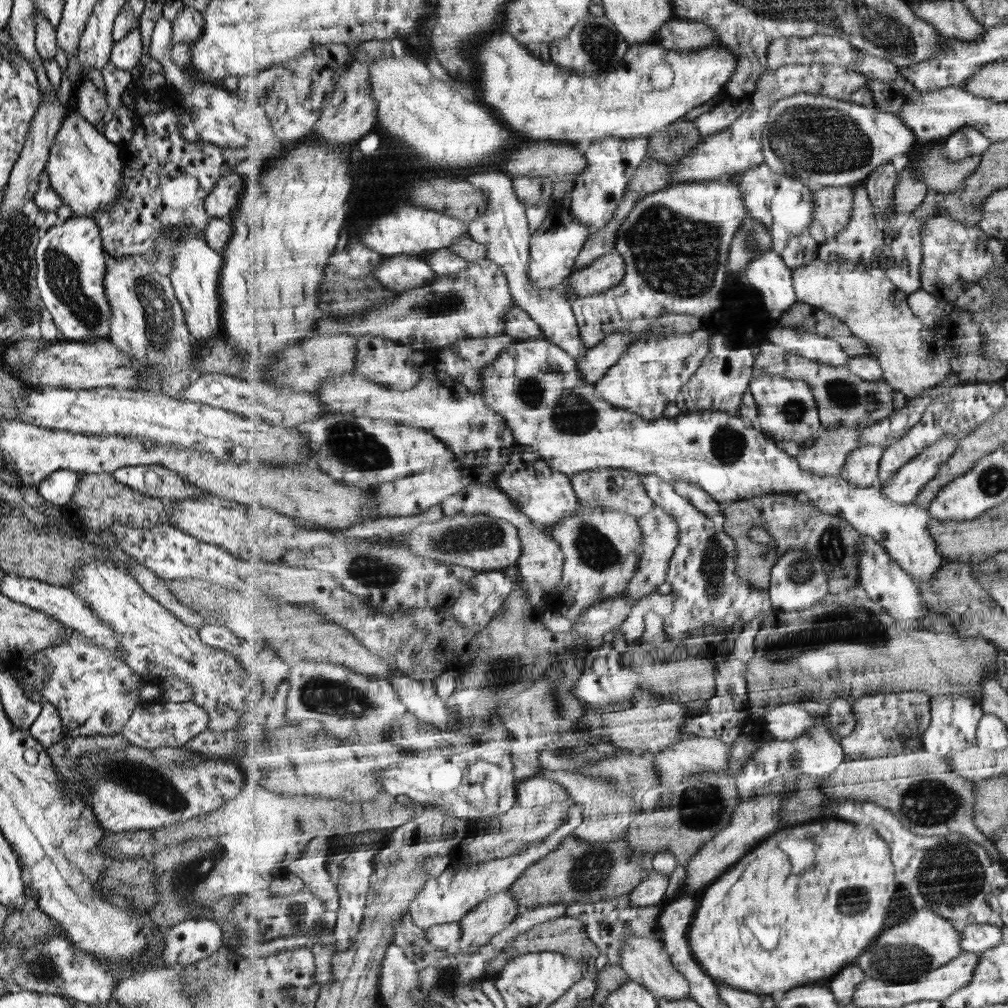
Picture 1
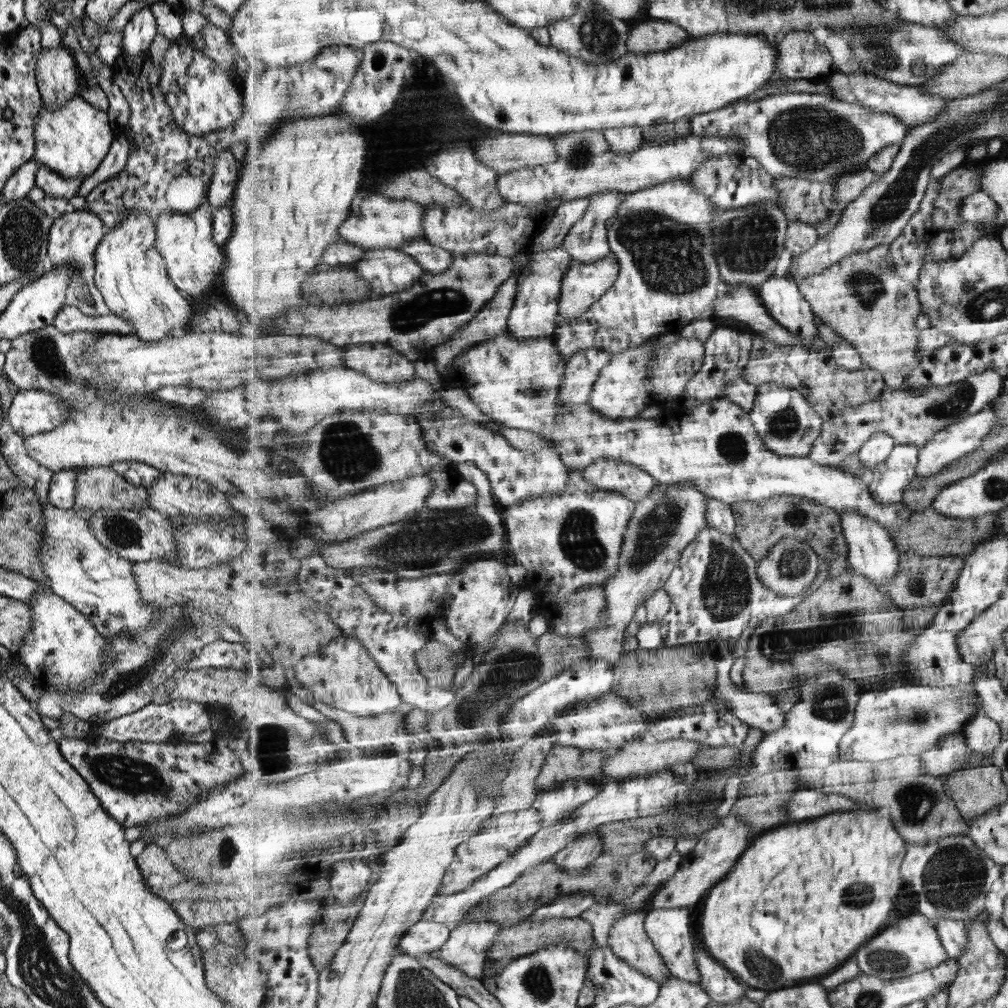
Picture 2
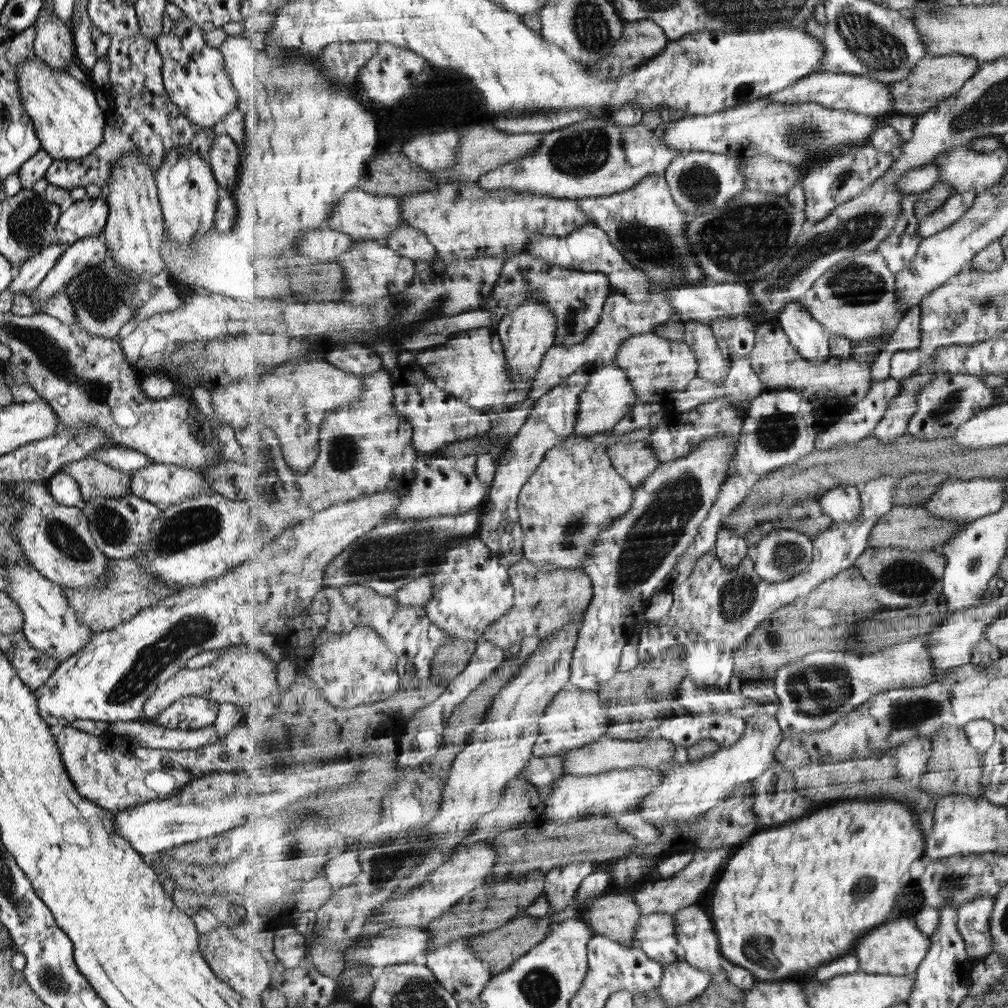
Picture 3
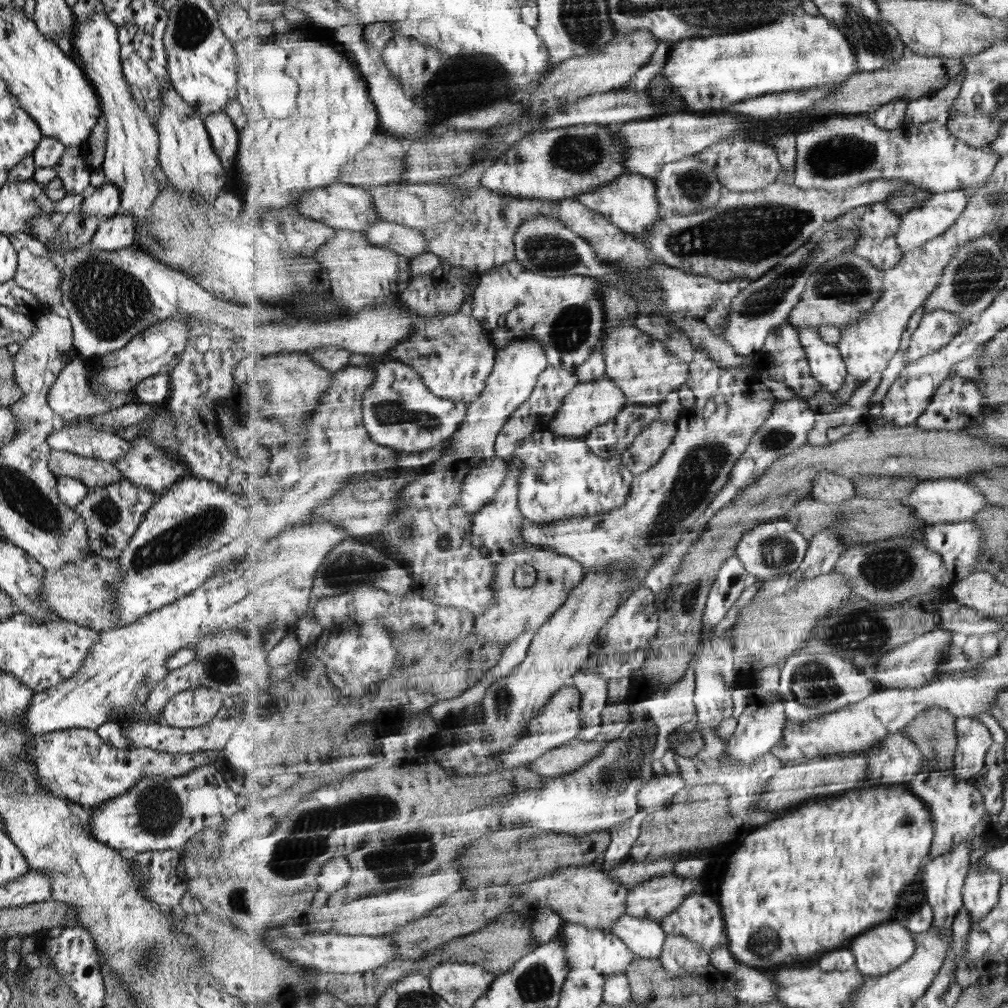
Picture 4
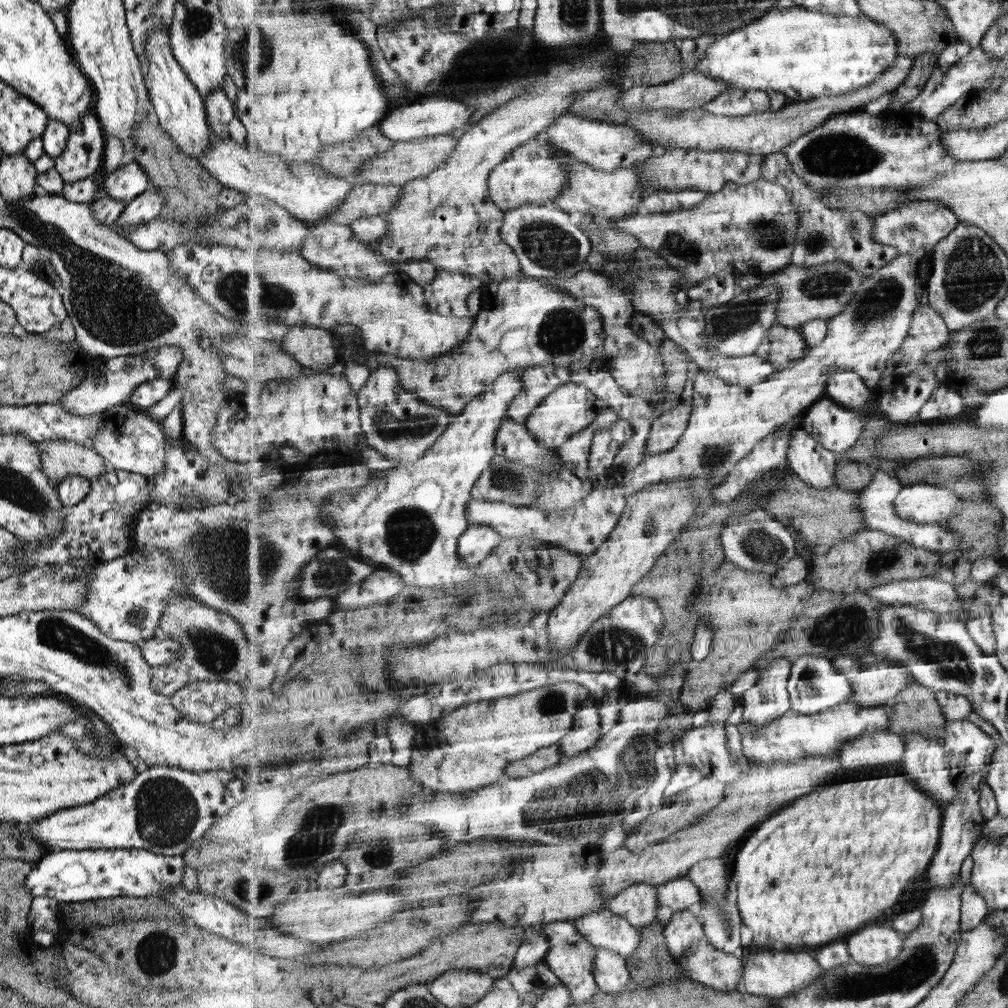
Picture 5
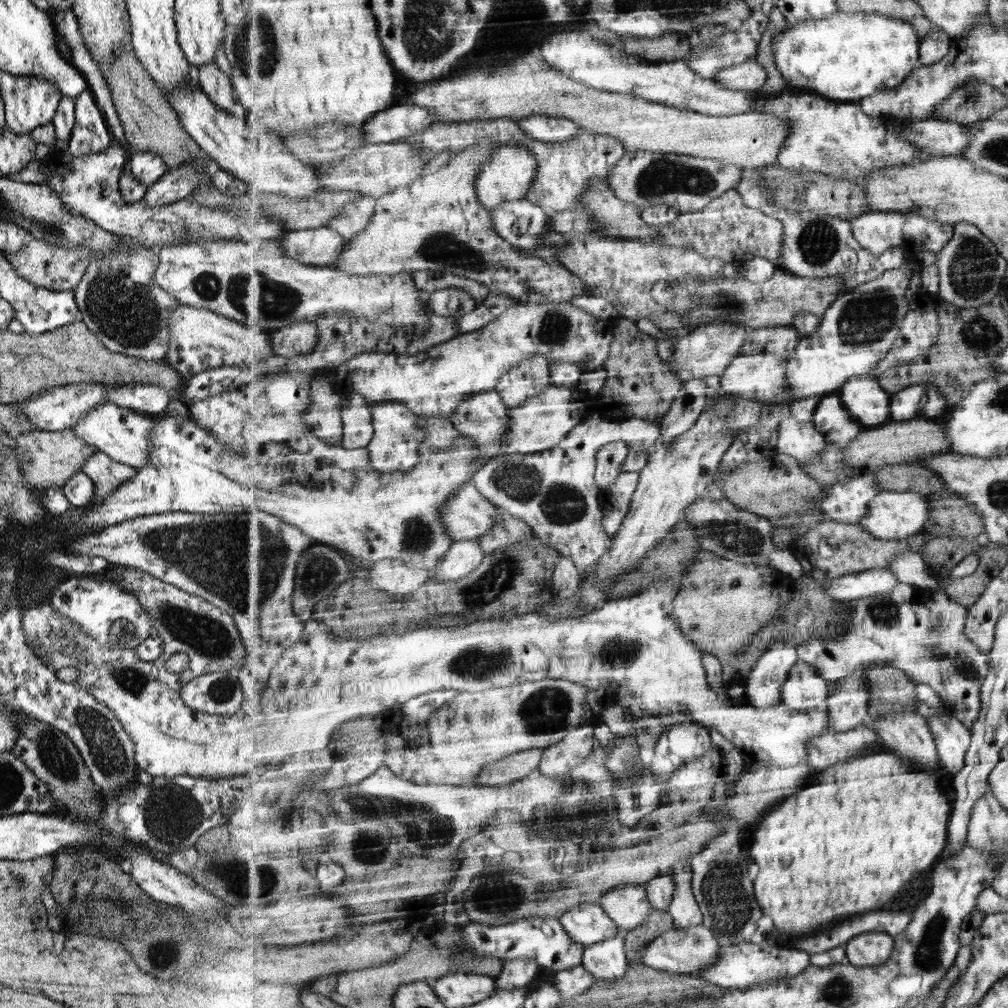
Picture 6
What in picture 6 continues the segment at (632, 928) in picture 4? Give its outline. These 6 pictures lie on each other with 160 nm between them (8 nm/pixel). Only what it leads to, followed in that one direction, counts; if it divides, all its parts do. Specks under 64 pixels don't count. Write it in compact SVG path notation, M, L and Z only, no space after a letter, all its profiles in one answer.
M581 903L568 908L559 920L568 930L569 936L586 947L622 932L620 926L607 916L600 903Z

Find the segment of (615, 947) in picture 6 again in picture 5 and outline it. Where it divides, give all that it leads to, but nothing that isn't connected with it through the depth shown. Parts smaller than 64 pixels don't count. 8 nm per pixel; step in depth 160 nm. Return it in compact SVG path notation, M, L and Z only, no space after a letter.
M598 947L594 970L600 990L606 993L623 992L631 976L625 957L603 947Z

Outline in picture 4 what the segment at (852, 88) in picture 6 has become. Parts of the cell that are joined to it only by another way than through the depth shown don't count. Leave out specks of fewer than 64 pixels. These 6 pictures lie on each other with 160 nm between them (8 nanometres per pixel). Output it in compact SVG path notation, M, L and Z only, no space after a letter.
M802 7L791 14L784 14L779 20L741 33L726 33L725 36L693 37L682 39L671 46L661 79L666 79L668 89L680 94L690 112L710 113L727 110L733 104L755 96L782 93L831 85L837 88L859 73L858 60L853 45L848 41L847 32L837 28L828 18L811 16Z

